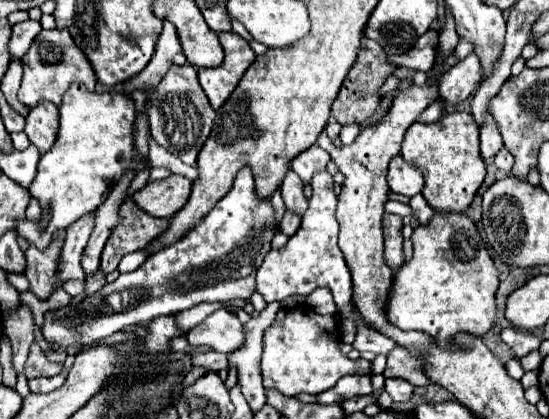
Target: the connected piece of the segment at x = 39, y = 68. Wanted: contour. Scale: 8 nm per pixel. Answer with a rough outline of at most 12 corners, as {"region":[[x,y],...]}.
{"region":[[67,28],[41,30],[23,56],[19,100],[61,106],[75,82],[95,90],[91,62]]}

